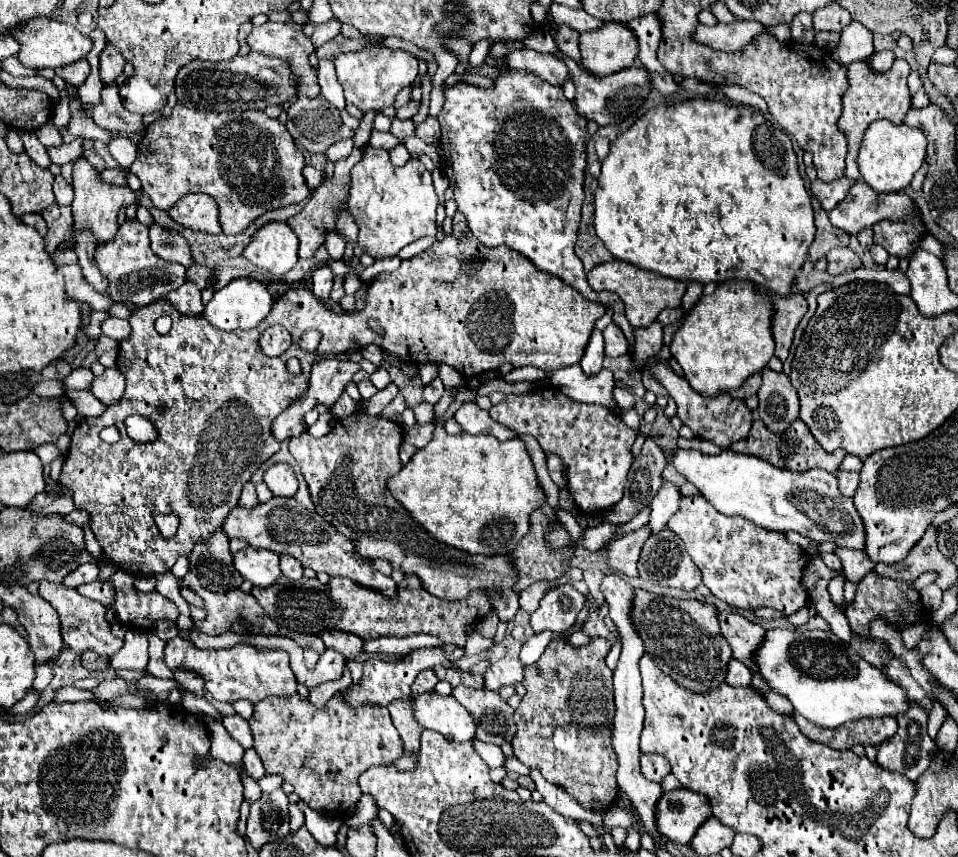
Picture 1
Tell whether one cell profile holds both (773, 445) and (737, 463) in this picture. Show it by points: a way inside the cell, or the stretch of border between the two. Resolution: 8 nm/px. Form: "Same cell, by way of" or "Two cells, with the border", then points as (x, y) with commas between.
Two cells, with the border (730, 448), (736, 453), (759, 457), (770, 463), (770, 465), (778, 467), (778, 469), (795, 472), (823, 469), (828, 471), (828, 473), (836, 474)

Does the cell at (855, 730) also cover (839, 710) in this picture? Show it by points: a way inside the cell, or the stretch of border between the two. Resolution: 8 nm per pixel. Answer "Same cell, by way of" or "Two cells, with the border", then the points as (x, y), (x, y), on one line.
Two cells, with the border (800, 714), (808, 721), (814, 723), (814, 725), (828, 729), (835, 729), (850, 721), (862, 720), (868, 717), (893, 717)

